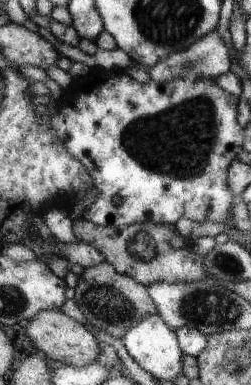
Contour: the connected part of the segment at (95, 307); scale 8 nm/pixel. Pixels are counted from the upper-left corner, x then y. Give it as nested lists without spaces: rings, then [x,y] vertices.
[[[103,262],[99,266],[84,268],[75,291],[74,300],[88,322],[95,329],[121,340],[143,317],[159,314],[148,287],[137,282],[137,279],[118,272],[111,263]]]

